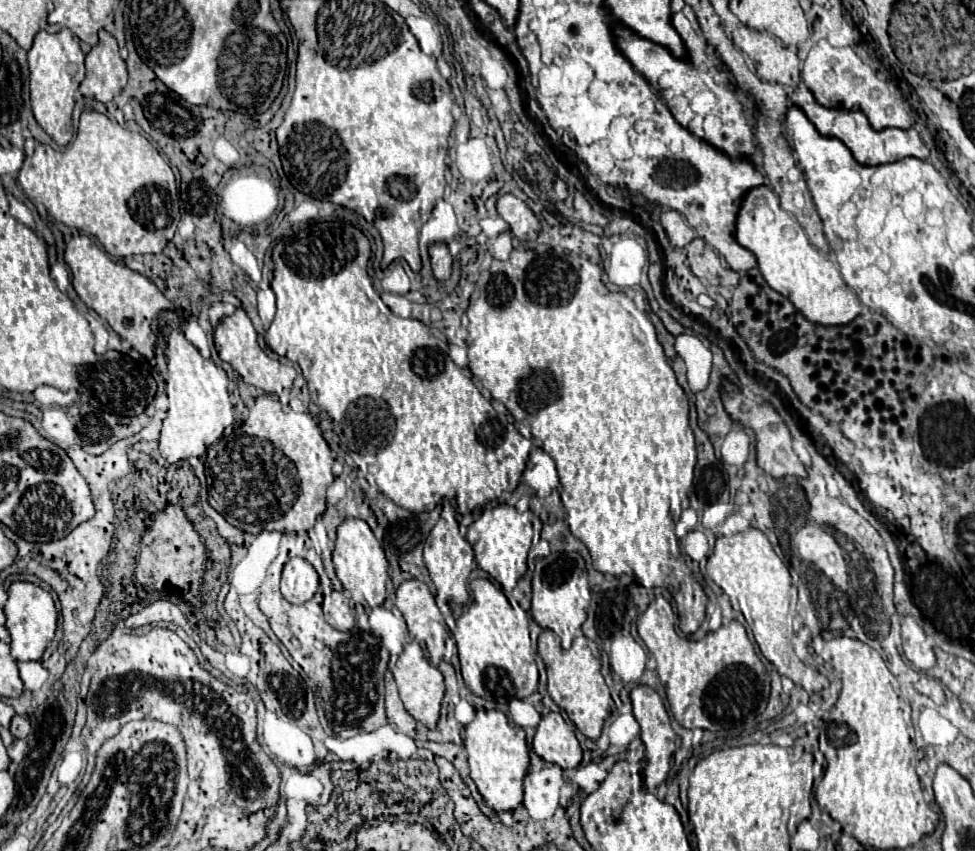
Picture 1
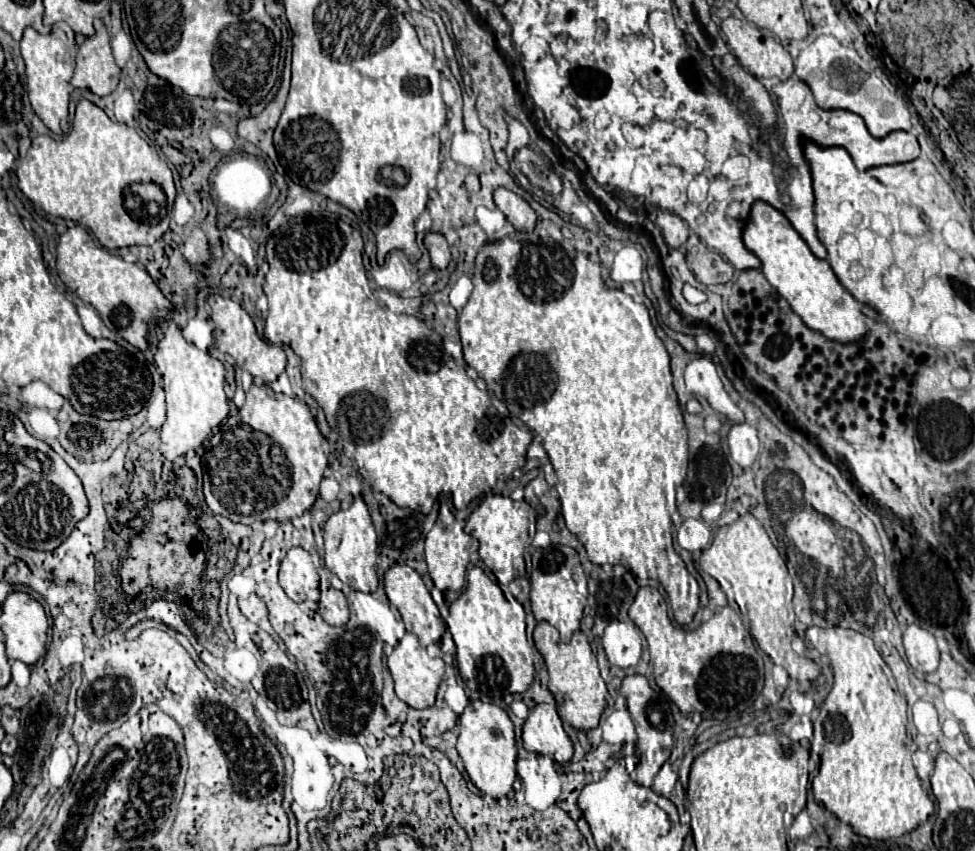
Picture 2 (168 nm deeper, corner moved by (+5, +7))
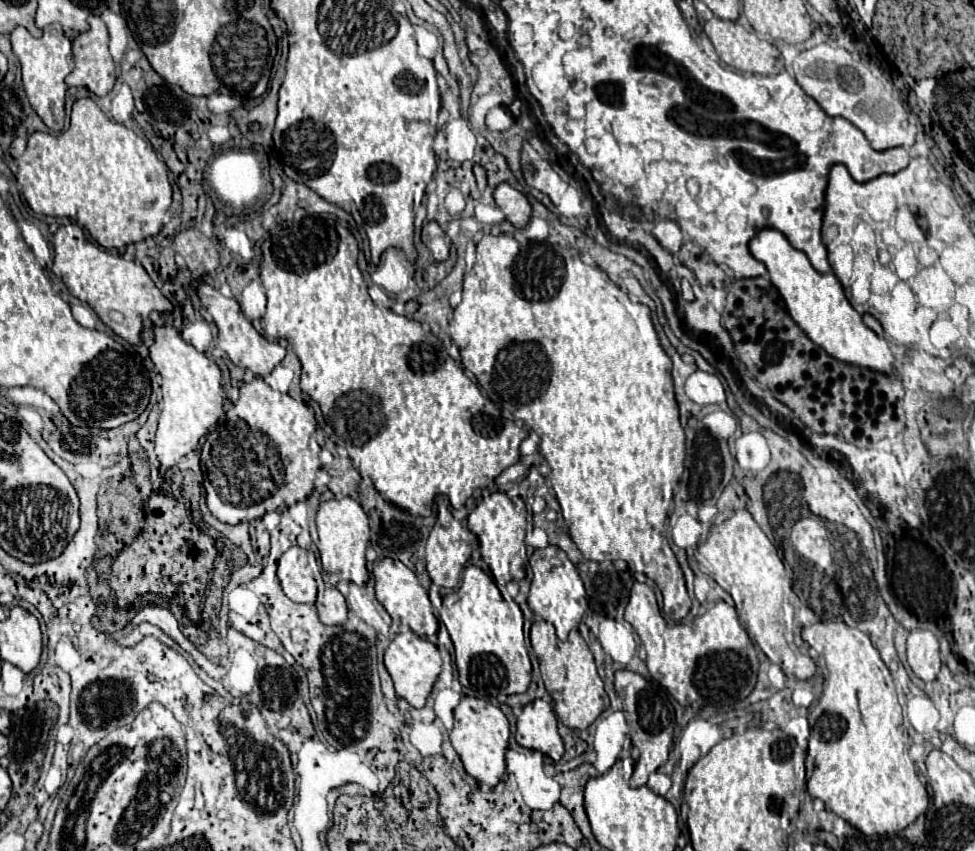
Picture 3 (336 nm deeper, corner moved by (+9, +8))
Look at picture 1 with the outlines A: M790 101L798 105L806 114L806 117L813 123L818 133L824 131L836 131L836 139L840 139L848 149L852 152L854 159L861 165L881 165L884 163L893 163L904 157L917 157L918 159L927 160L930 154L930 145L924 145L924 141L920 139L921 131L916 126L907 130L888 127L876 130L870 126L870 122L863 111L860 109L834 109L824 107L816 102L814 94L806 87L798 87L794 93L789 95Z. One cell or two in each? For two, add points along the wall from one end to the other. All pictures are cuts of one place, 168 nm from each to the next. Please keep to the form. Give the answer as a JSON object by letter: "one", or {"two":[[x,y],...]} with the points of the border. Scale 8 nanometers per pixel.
{"A":"one"}

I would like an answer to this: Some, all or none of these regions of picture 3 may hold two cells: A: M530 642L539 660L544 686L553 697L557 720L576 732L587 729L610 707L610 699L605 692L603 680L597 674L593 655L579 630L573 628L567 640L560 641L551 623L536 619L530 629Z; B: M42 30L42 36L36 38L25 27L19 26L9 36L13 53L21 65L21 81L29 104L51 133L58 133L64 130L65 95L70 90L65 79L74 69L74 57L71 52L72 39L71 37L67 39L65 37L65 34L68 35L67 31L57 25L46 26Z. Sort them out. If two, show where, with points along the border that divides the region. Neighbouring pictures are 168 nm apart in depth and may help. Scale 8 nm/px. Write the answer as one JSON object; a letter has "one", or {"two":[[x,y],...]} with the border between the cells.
{"A":"one","B":"one"}

